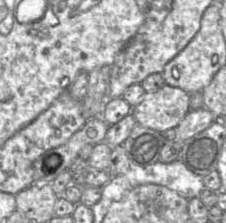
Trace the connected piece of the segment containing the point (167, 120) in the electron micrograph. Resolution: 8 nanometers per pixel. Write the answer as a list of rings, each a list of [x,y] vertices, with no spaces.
[[[165,84],[155,92],[145,92],[141,101],[132,108],[131,114],[136,123],[158,132],[164,132],[175,128],[190,111],[189,96],[186,91]]]

